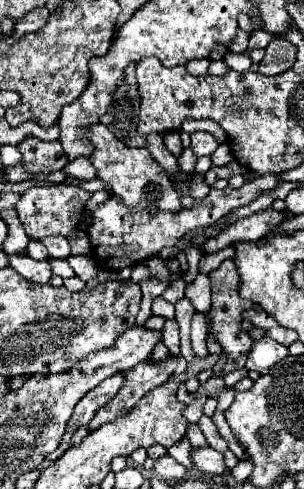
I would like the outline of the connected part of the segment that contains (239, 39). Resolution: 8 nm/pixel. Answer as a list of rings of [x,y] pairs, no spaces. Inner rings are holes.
[[[238,28],[234,40],[228,44],[228,50],[230,50],[230,52],[246,52],[246,48],[248,48],[248,38],[250,38],[250,34],[246,34],[242,28]]]

